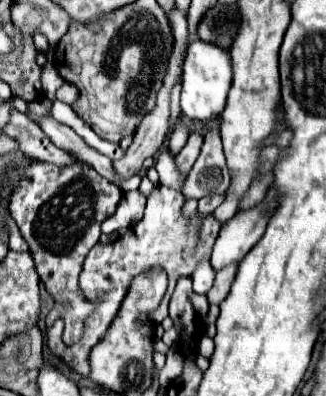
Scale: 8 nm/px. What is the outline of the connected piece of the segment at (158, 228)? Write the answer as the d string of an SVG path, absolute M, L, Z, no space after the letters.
M156 187L152 191L152 195L148 197L144 217L136 225L130 227L124 235L120 235L114 243L98 243L88 253L88 257L84 261L84 269L80 273L80 289L84 291L86 297L102 297L102 301L100 301L96 313L86 321L84 337L76 345L66 347L62 343L62 329L64 329L62 319L56 320L54 325L46 331L50 351L54 355L62 357L68 363L68 367L74 369L76 373L80 373L80 375L90 373L90 349L94 345L98 345L98 341L102 341L102 337L110 329L110 323L118 315L132 279L138 273L144 273L146 269L152 269L152 267L162 267L168 273L168 291L166 291L162 303L154 311L146 313L146 317L152 323L160 323L168 315L168 301L170 301L170 295L174 291L178 277L192 275L200 261L210 261L212 245L218 237L220 223L214 219L212 213L202 215L200 211L196 211L194 217L186 219L182 213L182 207L184 207L182 195L172 197L172 189Z

